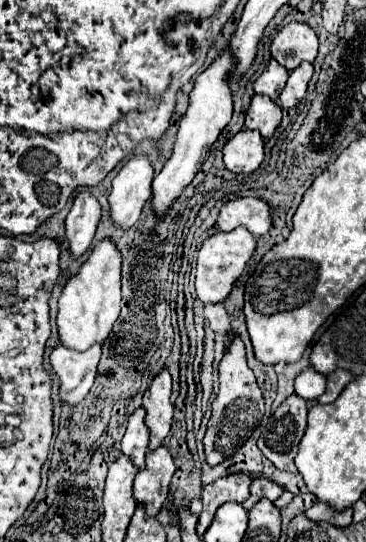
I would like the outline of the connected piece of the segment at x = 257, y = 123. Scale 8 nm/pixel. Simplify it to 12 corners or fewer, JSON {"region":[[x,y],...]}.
{"region":[[265,95],[251,99],[245,127],[267,141],[279,127],[283,111]]}

